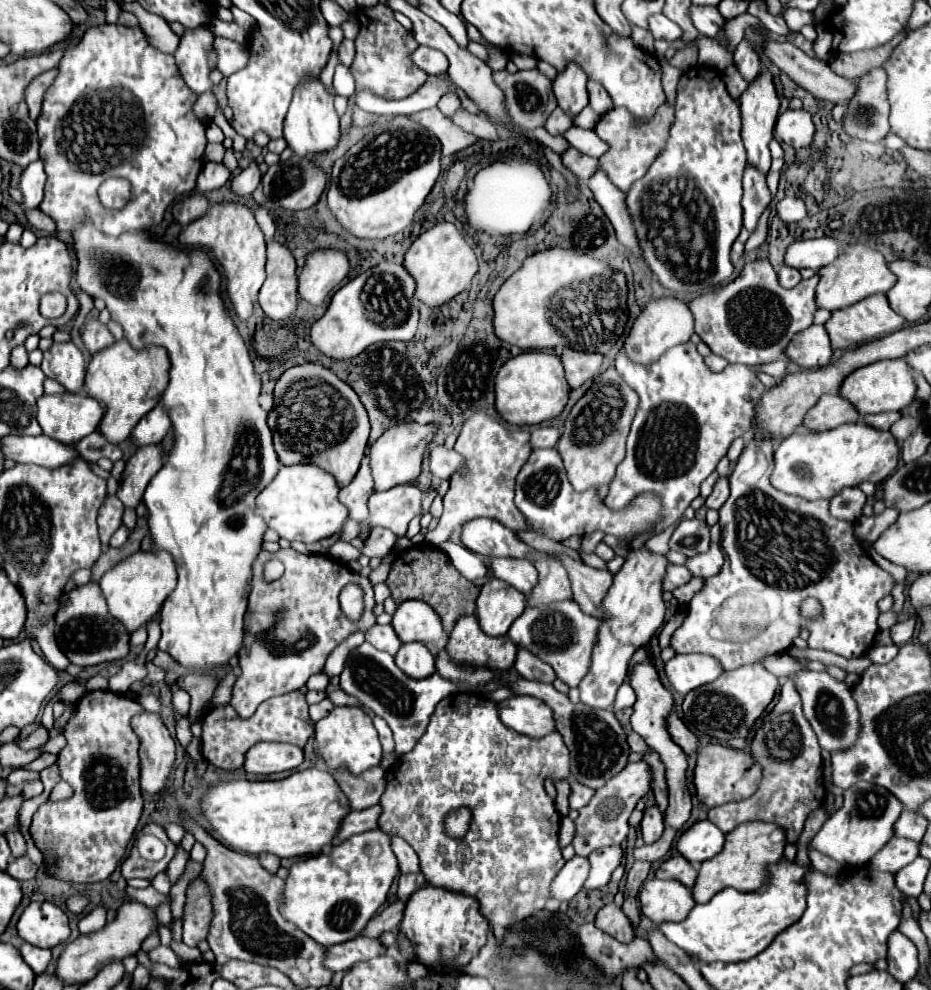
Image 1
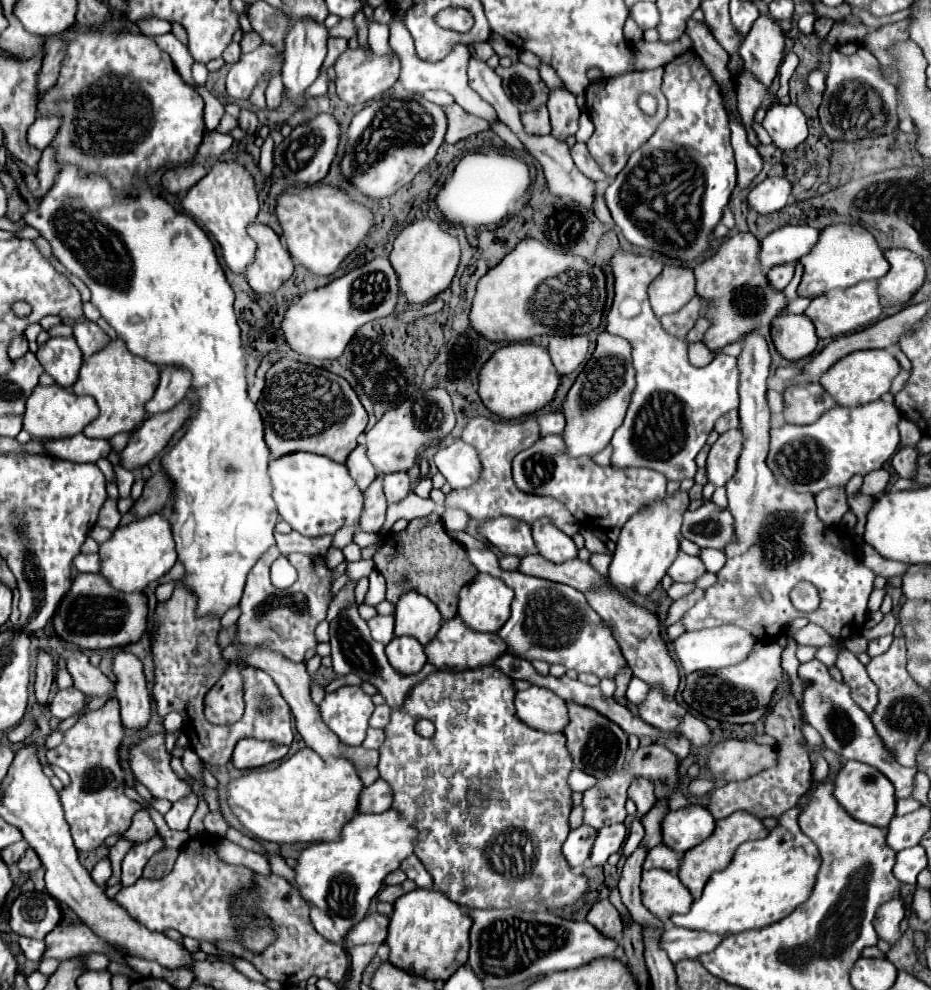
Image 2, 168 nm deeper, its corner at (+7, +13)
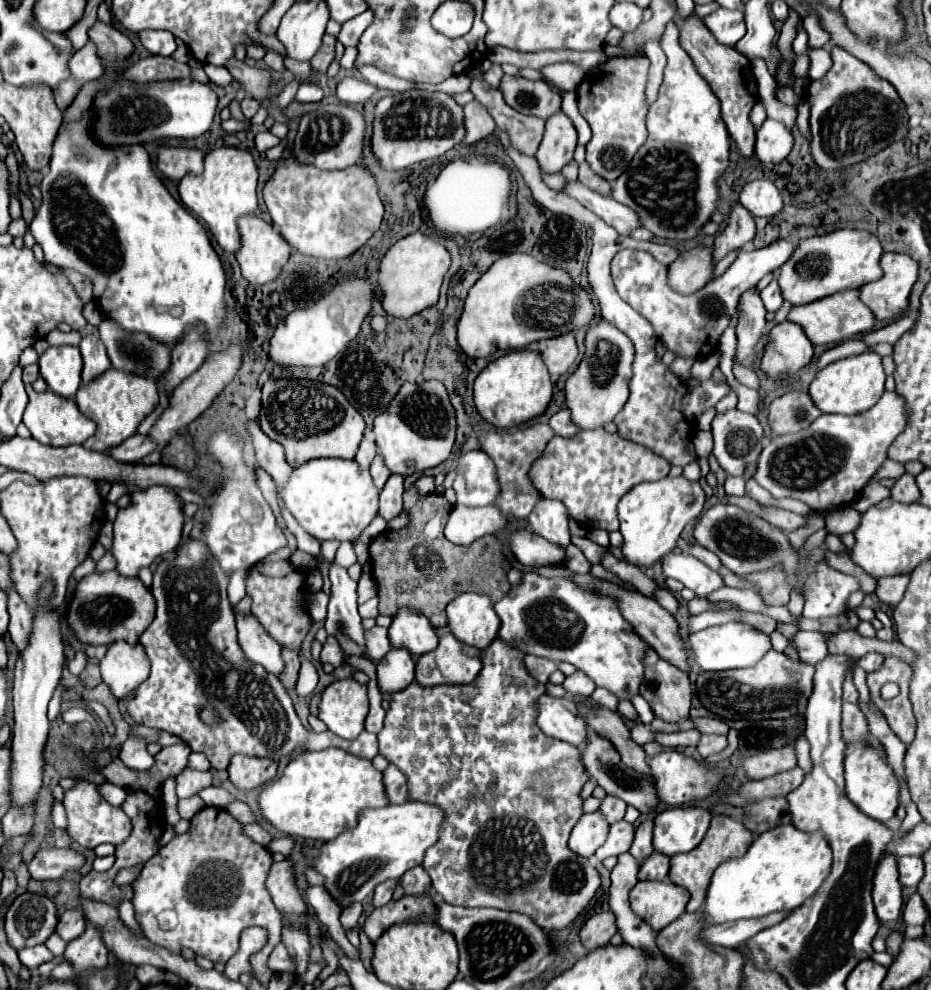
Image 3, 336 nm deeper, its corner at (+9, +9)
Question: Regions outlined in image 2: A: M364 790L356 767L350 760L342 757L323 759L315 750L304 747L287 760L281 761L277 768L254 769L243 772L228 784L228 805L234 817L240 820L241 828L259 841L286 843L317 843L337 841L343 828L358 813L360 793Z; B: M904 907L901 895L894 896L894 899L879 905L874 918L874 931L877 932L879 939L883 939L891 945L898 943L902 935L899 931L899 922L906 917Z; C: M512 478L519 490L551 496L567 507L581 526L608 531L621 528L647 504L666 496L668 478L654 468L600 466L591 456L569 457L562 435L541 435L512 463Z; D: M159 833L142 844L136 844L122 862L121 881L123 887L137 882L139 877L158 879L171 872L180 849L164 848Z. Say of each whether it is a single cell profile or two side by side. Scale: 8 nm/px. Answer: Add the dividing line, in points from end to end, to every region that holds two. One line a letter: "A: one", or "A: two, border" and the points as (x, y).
A: one
B: one
C: one
D: two, border (163, 848), (146, 862), (142, 869), (142, 876)

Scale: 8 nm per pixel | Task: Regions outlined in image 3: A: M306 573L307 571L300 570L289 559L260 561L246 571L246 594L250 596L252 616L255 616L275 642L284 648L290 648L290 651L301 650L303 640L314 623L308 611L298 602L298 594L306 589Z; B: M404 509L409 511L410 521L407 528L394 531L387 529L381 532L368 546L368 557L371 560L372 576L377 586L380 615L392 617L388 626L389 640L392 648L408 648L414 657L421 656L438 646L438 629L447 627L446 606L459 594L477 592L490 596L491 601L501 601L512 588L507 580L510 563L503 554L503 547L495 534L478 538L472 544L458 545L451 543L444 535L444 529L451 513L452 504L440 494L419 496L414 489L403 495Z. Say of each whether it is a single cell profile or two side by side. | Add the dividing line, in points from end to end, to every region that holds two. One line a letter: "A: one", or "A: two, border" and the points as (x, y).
A: one
B: two, border (392, 617), (401, 607), (410, 606), (420, 611), (436, 630)

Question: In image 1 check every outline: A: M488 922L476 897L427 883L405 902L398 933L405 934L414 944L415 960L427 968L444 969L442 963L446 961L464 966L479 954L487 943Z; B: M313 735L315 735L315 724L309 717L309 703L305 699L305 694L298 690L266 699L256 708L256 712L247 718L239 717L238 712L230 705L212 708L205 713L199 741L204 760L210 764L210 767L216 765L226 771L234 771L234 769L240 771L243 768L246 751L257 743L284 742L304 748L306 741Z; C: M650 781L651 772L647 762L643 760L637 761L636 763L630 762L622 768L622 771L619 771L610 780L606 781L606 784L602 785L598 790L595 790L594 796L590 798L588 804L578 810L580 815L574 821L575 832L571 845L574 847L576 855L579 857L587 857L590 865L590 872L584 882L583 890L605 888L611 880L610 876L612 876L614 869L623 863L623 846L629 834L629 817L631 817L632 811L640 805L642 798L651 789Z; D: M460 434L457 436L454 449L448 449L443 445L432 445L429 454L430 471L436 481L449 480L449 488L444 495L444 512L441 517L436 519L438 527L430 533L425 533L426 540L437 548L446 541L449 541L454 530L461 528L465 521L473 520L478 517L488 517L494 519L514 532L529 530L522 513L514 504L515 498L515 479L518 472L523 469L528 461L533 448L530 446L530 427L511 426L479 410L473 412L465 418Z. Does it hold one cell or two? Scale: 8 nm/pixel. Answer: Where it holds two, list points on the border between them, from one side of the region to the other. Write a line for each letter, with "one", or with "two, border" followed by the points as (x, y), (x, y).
A: one
B: one
C: two, border (622, 847), (620, 845), (611, 845), (597, 848), (587, 857)
D: two, border (454, 448), (462, 457), (462, 465), (450, 480)

